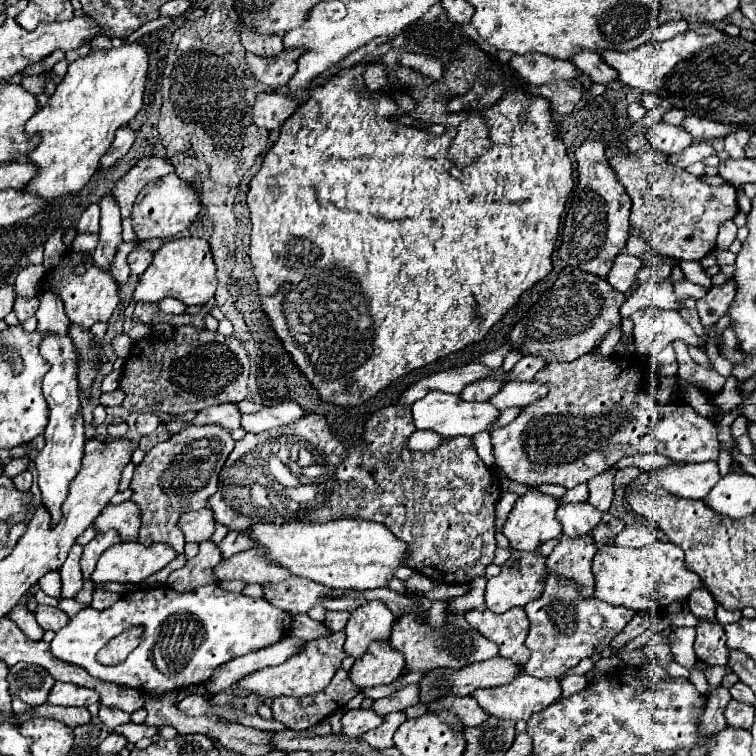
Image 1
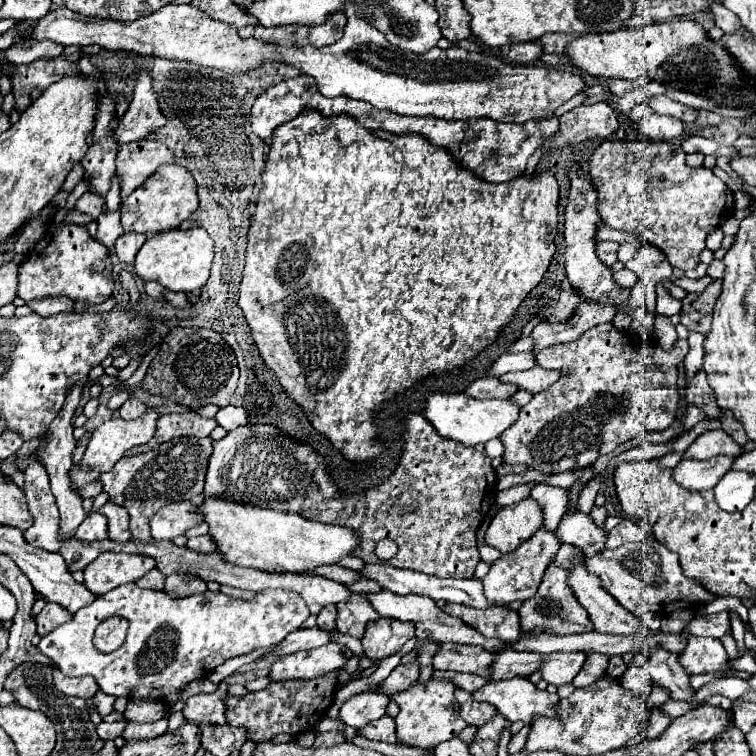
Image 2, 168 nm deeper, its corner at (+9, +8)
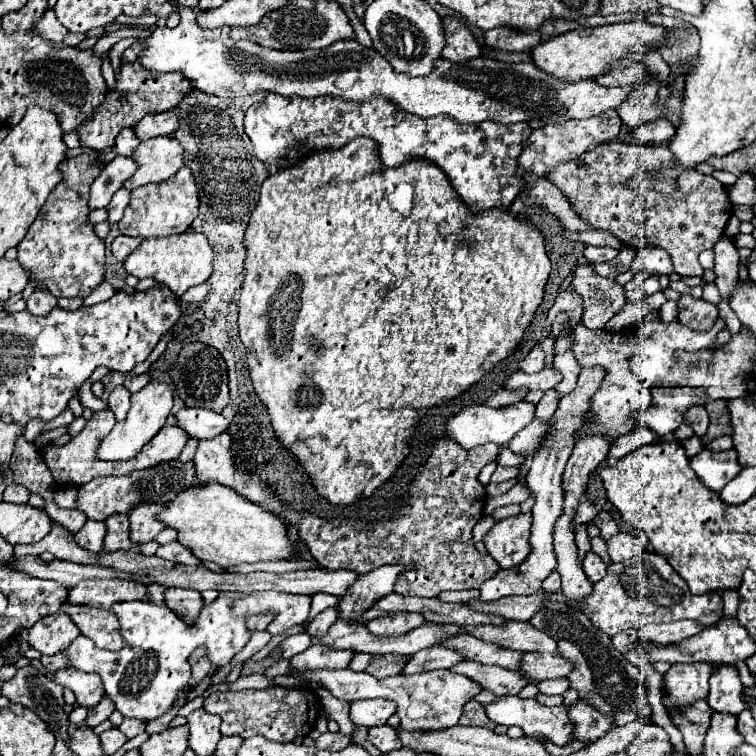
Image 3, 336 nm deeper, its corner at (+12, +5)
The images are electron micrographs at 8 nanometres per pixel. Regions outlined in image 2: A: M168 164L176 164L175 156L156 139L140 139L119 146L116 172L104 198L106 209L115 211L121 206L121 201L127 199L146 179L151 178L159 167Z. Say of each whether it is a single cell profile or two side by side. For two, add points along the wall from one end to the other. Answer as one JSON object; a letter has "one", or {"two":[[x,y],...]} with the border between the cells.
{"A":{"two":[[117,171],[121,181],[119,194],[122,200]]}}

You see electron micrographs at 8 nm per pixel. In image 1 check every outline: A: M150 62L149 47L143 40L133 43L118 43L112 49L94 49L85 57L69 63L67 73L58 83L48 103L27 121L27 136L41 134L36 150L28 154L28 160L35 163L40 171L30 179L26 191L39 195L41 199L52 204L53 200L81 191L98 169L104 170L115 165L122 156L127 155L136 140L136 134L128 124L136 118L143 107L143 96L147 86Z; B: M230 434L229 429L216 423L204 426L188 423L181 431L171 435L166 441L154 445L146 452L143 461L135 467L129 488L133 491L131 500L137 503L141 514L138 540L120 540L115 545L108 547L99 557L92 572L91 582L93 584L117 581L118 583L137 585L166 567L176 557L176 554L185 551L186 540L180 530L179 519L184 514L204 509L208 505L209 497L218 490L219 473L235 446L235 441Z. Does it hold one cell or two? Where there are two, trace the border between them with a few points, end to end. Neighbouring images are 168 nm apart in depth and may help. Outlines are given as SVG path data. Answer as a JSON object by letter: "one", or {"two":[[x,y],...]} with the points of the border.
{"A":{"two":[[126,126],[122,126],[114,134],[108,148],[99,158],[99,168]]},"B":{"two":[[138,540],[146,544],[157,541],[167,542],[176,553]]}}

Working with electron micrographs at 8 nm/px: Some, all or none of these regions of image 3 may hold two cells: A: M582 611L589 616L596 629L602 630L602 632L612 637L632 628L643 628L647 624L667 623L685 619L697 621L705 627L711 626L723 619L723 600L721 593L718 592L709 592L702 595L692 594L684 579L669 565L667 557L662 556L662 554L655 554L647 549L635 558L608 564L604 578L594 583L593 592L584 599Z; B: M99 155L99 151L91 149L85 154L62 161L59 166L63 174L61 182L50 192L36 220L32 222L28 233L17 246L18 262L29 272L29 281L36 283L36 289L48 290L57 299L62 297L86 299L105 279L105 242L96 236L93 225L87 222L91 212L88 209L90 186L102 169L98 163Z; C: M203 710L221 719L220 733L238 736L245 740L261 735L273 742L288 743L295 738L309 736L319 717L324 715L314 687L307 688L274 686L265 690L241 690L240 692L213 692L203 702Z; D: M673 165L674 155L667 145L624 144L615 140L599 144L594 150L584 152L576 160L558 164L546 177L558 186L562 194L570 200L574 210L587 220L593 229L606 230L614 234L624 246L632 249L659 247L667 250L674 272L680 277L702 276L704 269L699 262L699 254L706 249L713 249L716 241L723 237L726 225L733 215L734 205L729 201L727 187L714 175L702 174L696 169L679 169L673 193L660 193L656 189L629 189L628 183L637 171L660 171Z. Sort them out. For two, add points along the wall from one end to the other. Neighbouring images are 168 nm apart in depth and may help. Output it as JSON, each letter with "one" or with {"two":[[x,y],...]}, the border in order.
{"A":"one","B":"one","C":"one","D":"one"}

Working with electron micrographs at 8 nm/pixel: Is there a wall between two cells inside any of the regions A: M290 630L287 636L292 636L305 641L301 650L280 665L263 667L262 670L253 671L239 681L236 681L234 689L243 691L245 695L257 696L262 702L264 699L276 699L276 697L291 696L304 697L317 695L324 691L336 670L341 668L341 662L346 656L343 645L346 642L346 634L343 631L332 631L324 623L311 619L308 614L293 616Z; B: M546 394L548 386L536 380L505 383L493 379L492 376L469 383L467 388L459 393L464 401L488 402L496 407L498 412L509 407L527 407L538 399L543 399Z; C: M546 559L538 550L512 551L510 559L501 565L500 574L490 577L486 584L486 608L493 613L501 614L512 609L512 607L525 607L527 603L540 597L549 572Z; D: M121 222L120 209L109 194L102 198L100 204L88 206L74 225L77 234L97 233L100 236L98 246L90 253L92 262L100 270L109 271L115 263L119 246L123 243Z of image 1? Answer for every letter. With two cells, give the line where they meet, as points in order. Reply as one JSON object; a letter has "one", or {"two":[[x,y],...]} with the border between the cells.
{"A":{"two":[[330,632],[317,637],[305,641]]},"B":{"two":[[503,382],[499,389],[486,401]]},"C":"one","D":{"two":[[99,204],[99,219],[98,233]]}}

